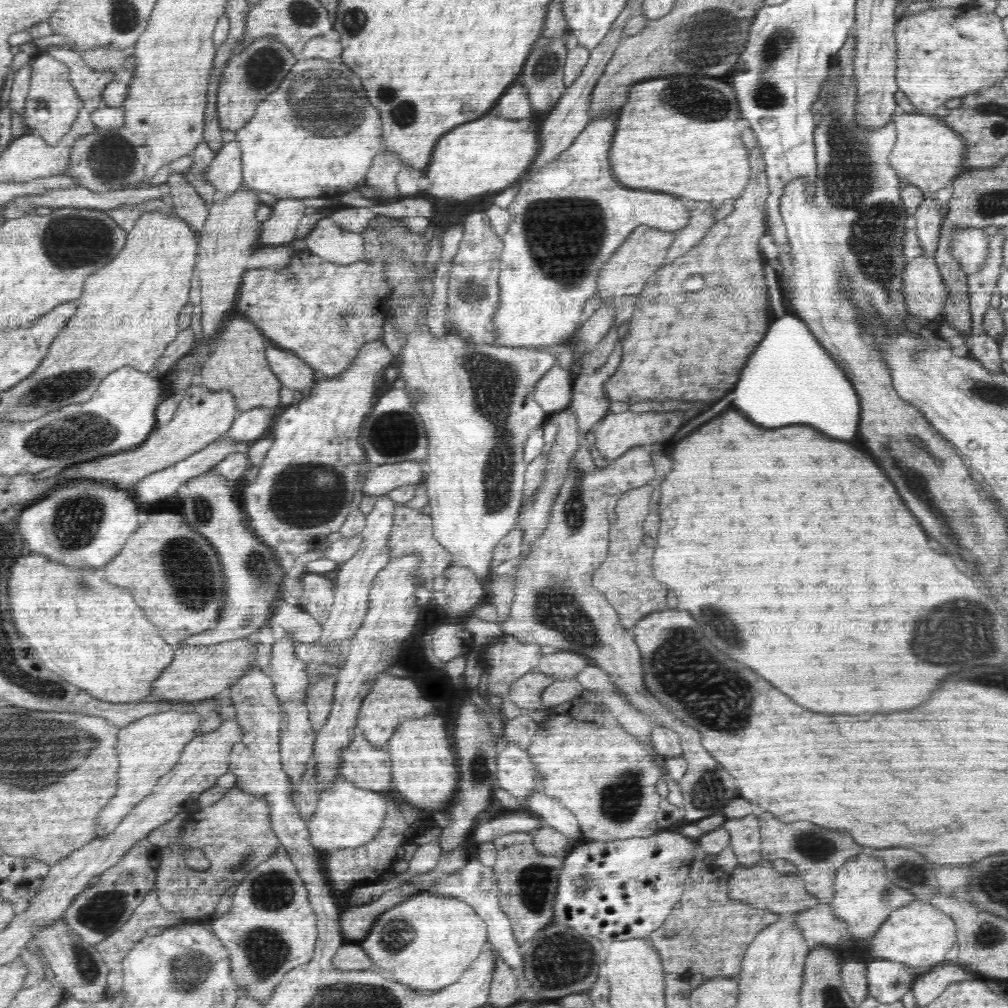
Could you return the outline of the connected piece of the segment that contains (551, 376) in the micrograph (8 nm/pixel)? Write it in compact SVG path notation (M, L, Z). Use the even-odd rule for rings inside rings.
M554 365L534 387L534 401L546 414L555 414L571 404L573 384L569 369Z

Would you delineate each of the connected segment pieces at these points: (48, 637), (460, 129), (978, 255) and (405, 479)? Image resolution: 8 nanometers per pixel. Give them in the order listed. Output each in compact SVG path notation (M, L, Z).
M28 552L10 568L7 582L12 622L19 634L28 638L39 662L66 682L109 703L134 703L148 697L155 678L174 660L176 646L168 646L158 630L146 620L130 591L106 582L104 568L80 568L54 562Z
M488 116L488 118L480 118L474 122L456 126L454 130L444 134L438 142L435 142L436 148L432 154L432 162L425 169L424 175L426 180L430 180L430 186L424 190L424 196L446 198L446 202L448 200L463 201L478 194L484 194L484 192L499 192L510 185L515 185L528 172L539 149L539 130L536 123L533 123L534 120L531 117L523 122L501 116L496 116L496 118Z
M968 226L954 228L952 232L952 255L967 274L974 274L982 268L988 256L988 236L982 229Z
M405 460L394 464L373 465L365 474L362 494L377 496L389 494L391 490L406 484L423 482L425 461Z

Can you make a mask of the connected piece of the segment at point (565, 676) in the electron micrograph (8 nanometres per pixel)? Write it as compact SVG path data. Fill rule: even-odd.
M558 651L543 655L537 669L558 681L576 679L576 674L582 668L591 665L584 655L572 651Z

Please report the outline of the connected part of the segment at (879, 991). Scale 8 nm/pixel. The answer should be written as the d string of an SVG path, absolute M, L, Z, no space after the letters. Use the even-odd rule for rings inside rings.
M876 959L866 966L868 994L883 1004L901 1001L911 989L915 977L906 965L899 962Z

